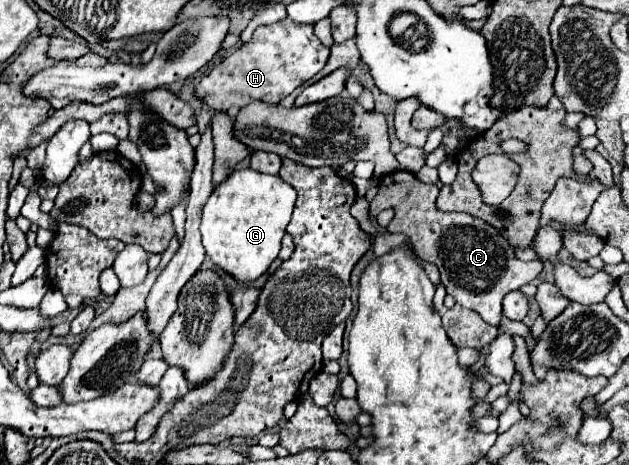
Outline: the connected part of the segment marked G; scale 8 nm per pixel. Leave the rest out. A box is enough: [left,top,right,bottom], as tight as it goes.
[200,168,296,282]

